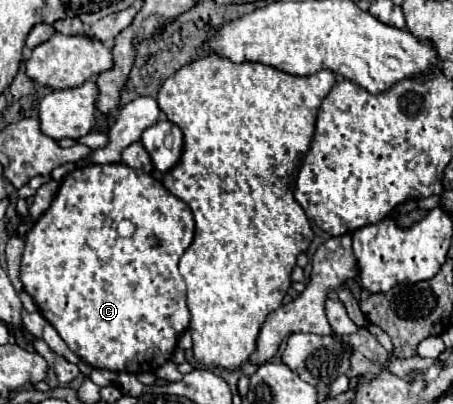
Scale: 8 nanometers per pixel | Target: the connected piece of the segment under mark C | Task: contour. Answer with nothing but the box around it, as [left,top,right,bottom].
[19,162,195,374]

